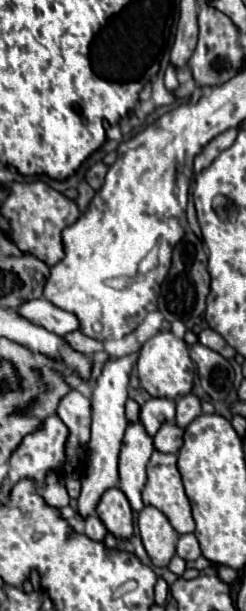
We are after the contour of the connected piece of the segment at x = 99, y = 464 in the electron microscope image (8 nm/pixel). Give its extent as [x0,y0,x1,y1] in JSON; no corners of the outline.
[78,356,136,518]

